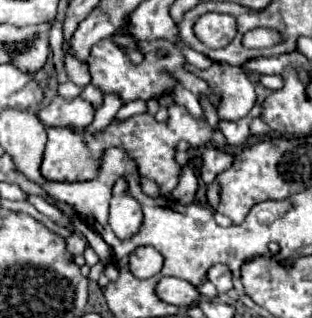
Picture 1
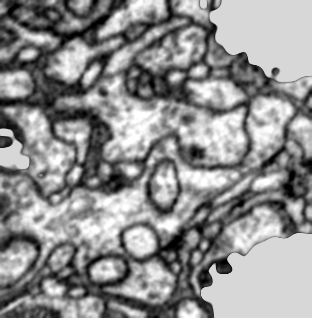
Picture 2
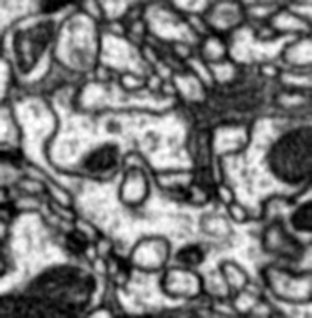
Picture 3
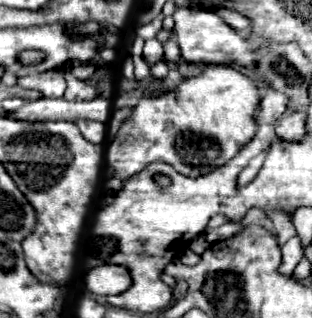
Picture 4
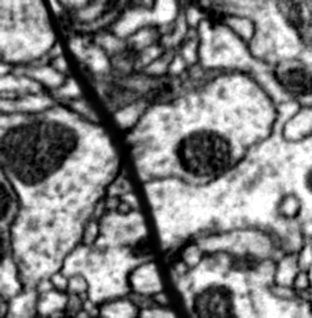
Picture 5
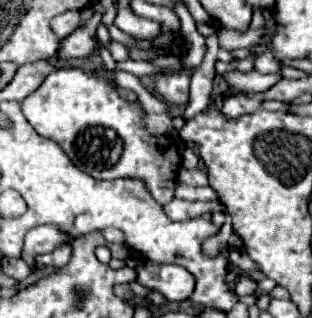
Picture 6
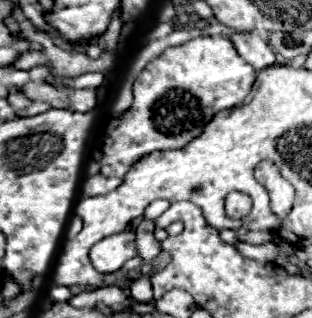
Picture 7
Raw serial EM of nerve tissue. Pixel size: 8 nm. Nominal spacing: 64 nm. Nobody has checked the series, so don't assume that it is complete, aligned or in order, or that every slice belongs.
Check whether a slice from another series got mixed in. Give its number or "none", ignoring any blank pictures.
none

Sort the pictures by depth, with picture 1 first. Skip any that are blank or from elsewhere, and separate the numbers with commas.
1, 2, 3, 4, 5, 6, 7

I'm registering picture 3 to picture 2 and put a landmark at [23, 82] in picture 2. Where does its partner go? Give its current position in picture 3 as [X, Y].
[278, 99]

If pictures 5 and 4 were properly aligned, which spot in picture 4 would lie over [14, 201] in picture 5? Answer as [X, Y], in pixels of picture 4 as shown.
[25, 210]

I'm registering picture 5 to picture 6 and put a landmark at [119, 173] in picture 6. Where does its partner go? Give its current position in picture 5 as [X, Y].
[181, 177]

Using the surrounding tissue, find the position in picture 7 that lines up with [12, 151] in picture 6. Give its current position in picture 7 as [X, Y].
[269, 120]

